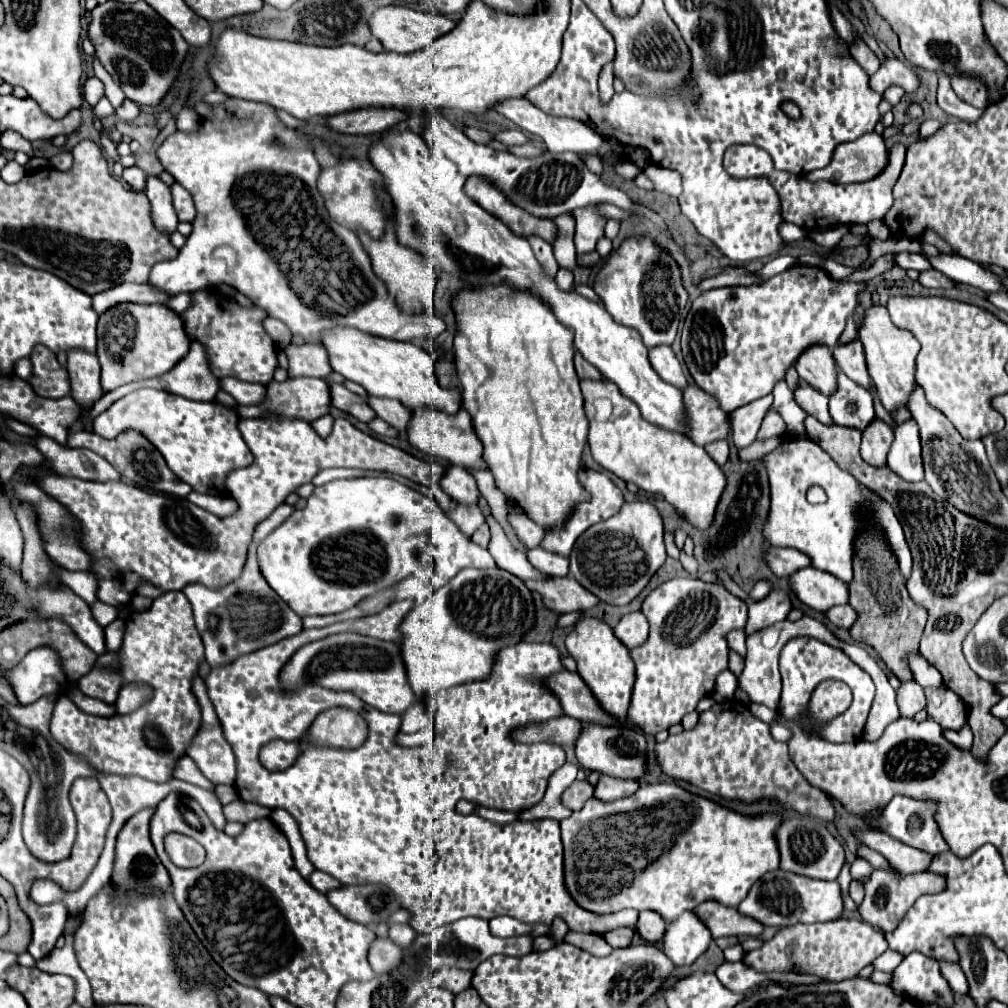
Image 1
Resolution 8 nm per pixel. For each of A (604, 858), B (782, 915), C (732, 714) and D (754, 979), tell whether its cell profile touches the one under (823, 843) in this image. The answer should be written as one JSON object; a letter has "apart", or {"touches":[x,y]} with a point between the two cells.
{"A":{"touches":[777,843]},"B":{"touches":[805,876]},"C":{"touches":[815,818]},"D":"apart"}

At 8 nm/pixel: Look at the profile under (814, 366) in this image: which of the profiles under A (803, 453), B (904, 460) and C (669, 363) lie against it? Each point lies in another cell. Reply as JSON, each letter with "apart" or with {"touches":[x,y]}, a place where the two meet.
{"A":"apart","B":"apart","C":"apart"}

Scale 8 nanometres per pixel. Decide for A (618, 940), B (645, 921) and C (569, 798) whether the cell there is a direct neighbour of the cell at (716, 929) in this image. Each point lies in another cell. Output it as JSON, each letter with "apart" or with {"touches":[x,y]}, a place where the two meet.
{"A":"apart","B":"apart","C":"apart"}

